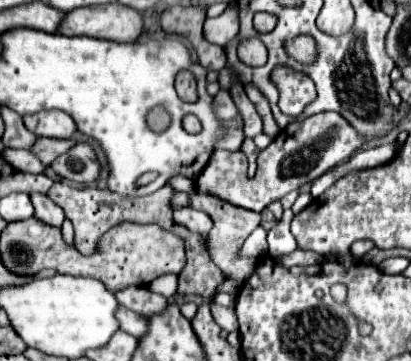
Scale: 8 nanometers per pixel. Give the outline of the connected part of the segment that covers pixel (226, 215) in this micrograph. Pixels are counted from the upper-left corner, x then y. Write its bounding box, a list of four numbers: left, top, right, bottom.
[190,189,260,281]

